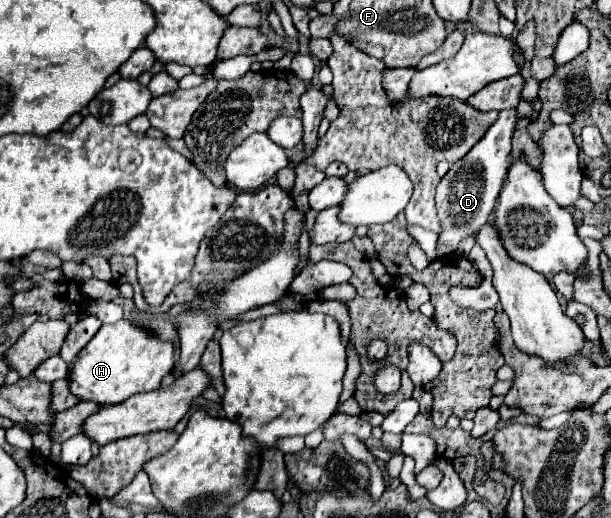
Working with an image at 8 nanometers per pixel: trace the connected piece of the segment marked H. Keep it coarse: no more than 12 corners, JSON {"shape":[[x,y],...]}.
{"shape":[[122,318],[76,356],[70,390],[102,406],[152,392],[174,342]]}

